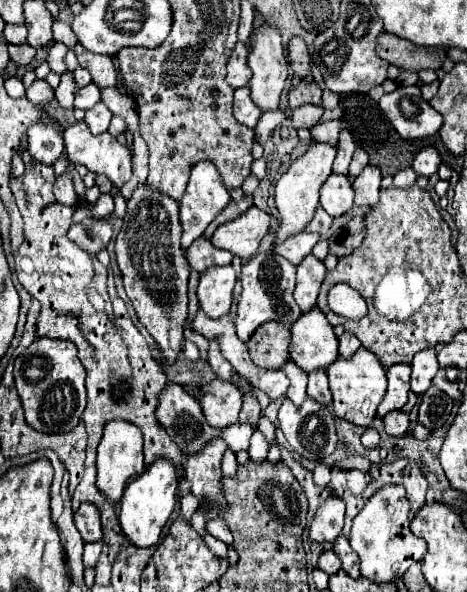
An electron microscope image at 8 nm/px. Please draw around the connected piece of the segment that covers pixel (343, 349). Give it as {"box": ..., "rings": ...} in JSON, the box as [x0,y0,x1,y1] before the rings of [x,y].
{"box":[338,332,362,358],"rings":[[[344,332],[338,340],[340,340],[340,348],[338,350],[340,350],[340,356],[344,356],[344,358],[350,358],[352,352],[356,352],[362,346],[360,340],[350,332]]]}

